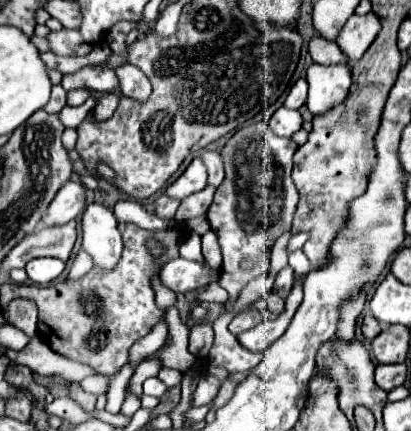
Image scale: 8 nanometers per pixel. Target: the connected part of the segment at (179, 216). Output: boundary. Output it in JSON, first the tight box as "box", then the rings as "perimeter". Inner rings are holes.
{"box":[175,186,215,220],"perimeter":[[[207,186],[201,192],[197,192],[191,200],[185,200],[181,204],[179,212],[175,214],[175,220],[187,220],[187,218],[206,214],[209,206],[211,206],[211,202],[213,202],[213,192],[215,192],[215,188]]]}

